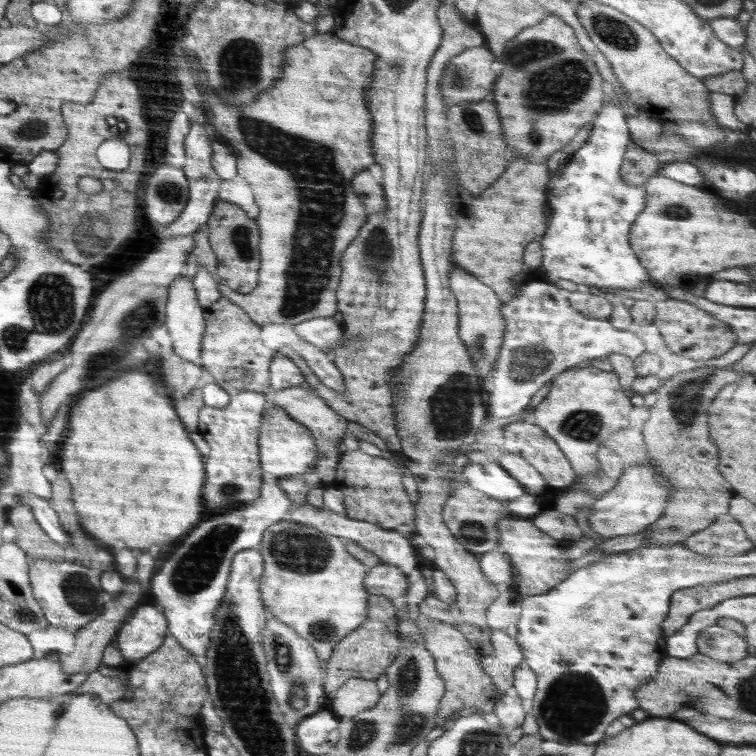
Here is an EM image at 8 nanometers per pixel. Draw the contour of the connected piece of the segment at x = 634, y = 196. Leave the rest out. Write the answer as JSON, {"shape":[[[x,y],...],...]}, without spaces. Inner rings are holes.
{"shape":[[[610,102],[603,106],[592,120],[592,135],[588,142],[566,161],[562,176],[549,179],[547,196],[552,208],[552,219],[540,241],[543,254],[540,268],[556,280],[570,280],[581,288],[595,285],[600,288],[628,290],[650,284],[647,270],[630,247],[630,226],[646,208],[646,189],[628,185],[620,177],[624,152],[631,139],[623,112]]]}

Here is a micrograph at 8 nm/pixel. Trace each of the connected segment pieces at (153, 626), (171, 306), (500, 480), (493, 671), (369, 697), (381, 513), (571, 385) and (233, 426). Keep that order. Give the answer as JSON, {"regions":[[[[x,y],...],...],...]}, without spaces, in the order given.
{"regions":[[[[139,604],[123,622],[114,640],[126,666],[139,665],[152,652],[156,652],[166,638],[167,626],[159,606]]],[[[180,274],[166,296],[166,328],[172,338],[176,356],[197,362],[206,323],[192,280]]],[[[470,461],[463,467],[461,475],[474,490],[484,492],[490,498],[509,502],[525,493],[524,485],[494,463],[482,465]]],[[[493,630],[490,640],[494,653],[482,656],[480,662],[494,687],[504,695],[513,688],[514,668],[525,660],[523,648],[518,646],[516,636],[510,637],[502,630]]],[[[361,678],[348,679],[335,694],[336,714],[338,716],[356,716],[374,708],[381,694],[375,680]]],[[[360,450],[341,454],[332,484],[344,495],[346,516],[351,520],[374,523],[388,530],[414,522],[415,508],[402,485],[402,474],[383,456],[370,456]]],[[[592,365],[585,368],[566,369],[551,382],[550,392],[535,408],[532,420],[554,440],[576,473],[575,485],[566,488],[566,492],[557,500],[554,508],[570,517],[574,517],[578,509],[582,509],[587,516],[595,499],[580,488],[580,479],[600,469],[597,458],[600,446],[612,434],[629,425],[628,414],[633,405],[631,400],[626,398],[614,371],[603,372]]],[[[241,391],[230,396],[225,408],[207,405],[201,408],[197,432],[210,447],[210,454],[206,457],[208,460],[204,460],[204,504],[208,510],[224,512],[228,508],[252,502],[260,496],[263,482],[259,459],[259,430],[267,407],[266,393]]]]}

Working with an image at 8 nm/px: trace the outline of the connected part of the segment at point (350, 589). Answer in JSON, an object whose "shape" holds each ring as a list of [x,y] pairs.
{"shape":[[[292,521],[268,527],[258,548],[264,558],[260,600],[270,610],[268,615],[294,628],[325,666],[334,646],[366,620],[370,594],[364,588],[364,577],[369,569],[348,554],[342,538]]]}

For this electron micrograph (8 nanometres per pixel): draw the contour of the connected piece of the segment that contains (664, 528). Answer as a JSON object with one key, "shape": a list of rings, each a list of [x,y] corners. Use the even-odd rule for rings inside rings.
{"shape":[[[730,366],[700,367],[670,377],[654,392],[656,404],[648,411],[650,416],[642,432],[648,454],[646,459],[654,464],[664,480],[670,482],[674,492],[670,493],[656,523],[643,530],[644,543],[639,548],[684,542],[694,532],[708,528],[719,515],[728,513],[730,499],[736,492],[718,469],[719,447],[711,440],[707,411],[724,386],[735,384],[746,376],[731,370]]]}

